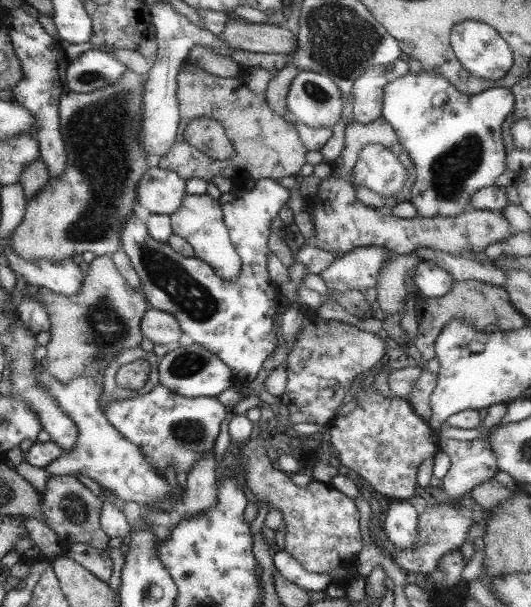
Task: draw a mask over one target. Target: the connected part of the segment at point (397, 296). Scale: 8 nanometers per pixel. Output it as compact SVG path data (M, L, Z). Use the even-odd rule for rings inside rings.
M388 251L386 264L378 272L376 278L376 305L380 308L379 317L392 316L403 313L402 302L404 302L405 292L404 276L422 264L415 255L398 255Z

